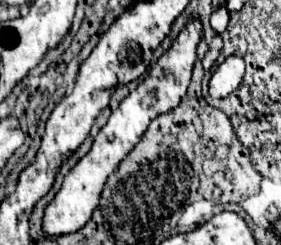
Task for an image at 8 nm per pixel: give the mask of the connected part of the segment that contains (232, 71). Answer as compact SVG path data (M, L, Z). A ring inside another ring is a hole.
M228 56L212 74L208 82L208 92L214 100L232 94L244 78L244 60L240 56Z

